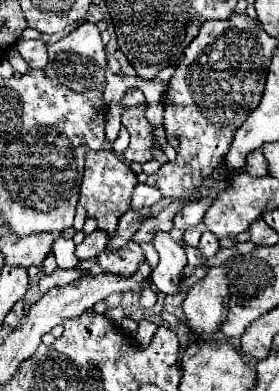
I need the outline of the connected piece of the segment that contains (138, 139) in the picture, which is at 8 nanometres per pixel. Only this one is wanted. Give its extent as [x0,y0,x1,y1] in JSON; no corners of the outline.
[120,105,162,165]

